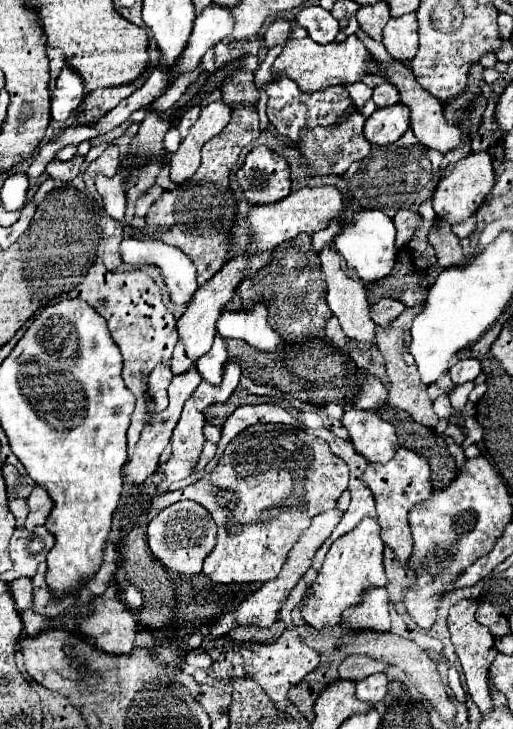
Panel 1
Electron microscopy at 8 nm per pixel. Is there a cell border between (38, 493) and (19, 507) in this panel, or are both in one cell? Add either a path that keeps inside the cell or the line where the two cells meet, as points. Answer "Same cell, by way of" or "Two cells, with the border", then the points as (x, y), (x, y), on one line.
Two cells, with the border (25, 528), (24, 523), (26, 523), (26, 517), (28, 516), (28, 513), (30, 513), (30, 507), (28, 507), (28, 502), (26, 501), (26, 498)

